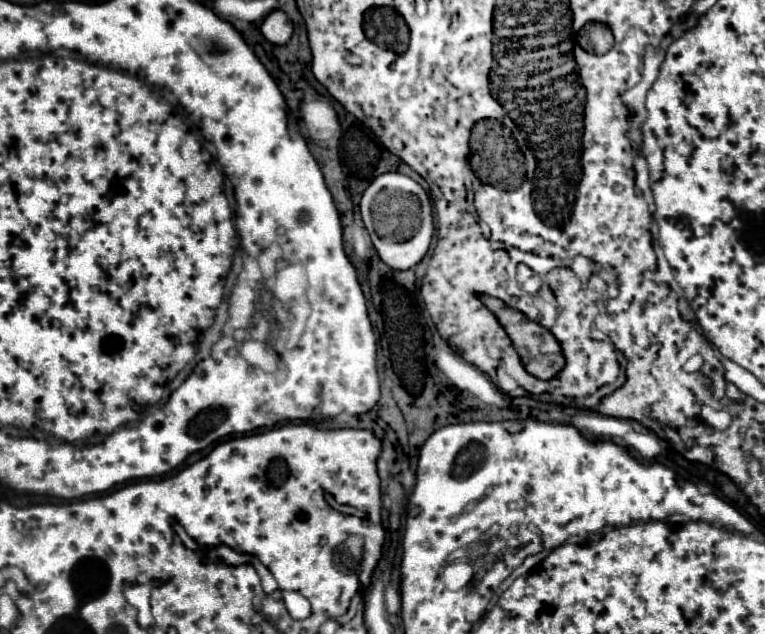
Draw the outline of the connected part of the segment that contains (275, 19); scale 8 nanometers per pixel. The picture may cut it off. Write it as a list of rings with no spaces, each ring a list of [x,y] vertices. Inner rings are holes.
[[[282,10],[270,12],[264,18],[260,30],[262,30],[264,38],[268,42],[272,42],[272,44],[286,44],[290,40],[290,36],[292,36],[292,24],[290,24],[288,16]]]

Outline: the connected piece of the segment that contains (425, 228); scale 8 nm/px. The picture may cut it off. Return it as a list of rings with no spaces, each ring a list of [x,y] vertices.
[[[394,172],[380,174],[364,190],[360,200],[360,214],[380,260],[392,270],[410,270],[428,252],[434,234],[432,206],[426,190],[412,178]]]

